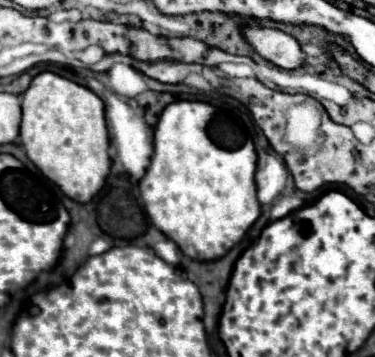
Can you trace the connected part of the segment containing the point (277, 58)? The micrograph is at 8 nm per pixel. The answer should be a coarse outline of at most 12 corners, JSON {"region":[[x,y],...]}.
{"region":[[246,28],[244,36],[284,70],[306,64],[296,38],[276,28]]}

